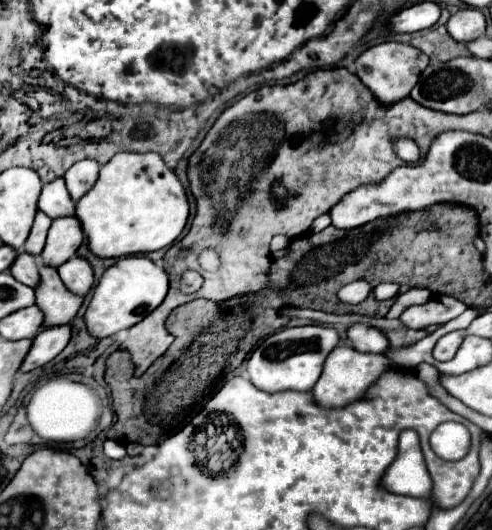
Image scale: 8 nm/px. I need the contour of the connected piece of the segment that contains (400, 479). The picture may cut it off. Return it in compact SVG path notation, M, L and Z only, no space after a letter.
M407 429L400 433L399 455L397 461L393 461L393 465L385 471L383 485L391 493L431 499L431 475L425 467L419 435L414 430Z

